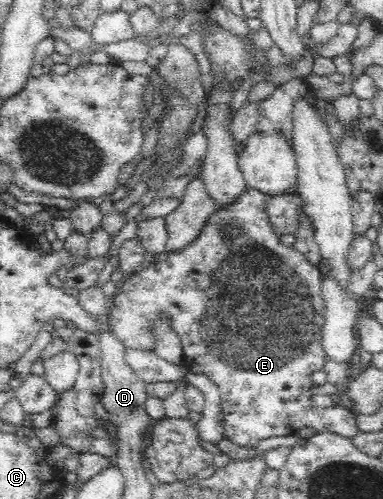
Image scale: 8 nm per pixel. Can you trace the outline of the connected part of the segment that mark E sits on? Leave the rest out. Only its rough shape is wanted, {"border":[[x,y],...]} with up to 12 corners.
{"border":[[246,188],[118,284],[109,325],[218,387],[254,448],[355,414],[313,408],[323,274]]}

